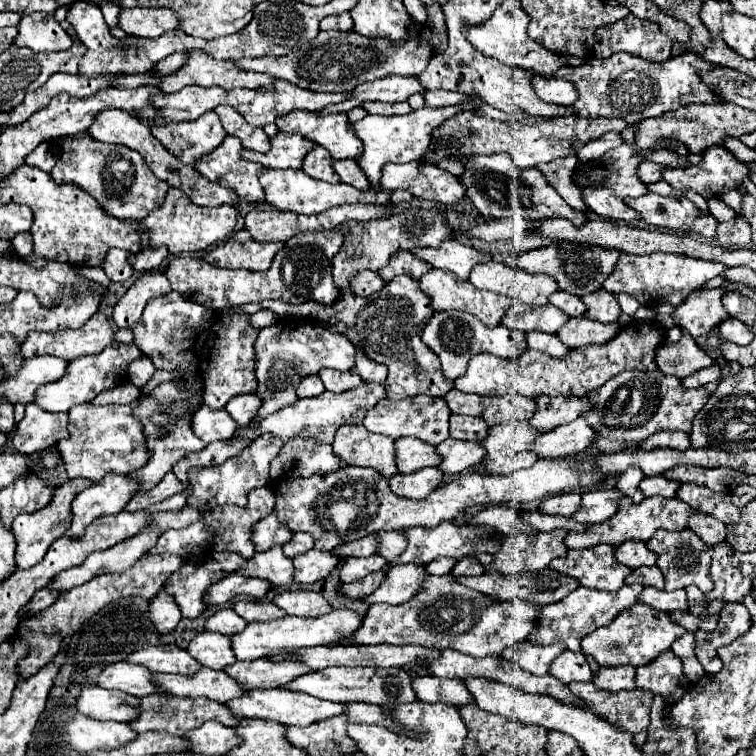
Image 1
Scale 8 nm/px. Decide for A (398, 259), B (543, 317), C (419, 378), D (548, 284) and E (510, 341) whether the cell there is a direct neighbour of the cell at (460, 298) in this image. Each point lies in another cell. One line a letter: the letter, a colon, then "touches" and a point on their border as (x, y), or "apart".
A: touches (426, 272)
B: touches (506, 312)
C: touches (426, 296)
D: touches (490, 290)
E: touches (470, 314)

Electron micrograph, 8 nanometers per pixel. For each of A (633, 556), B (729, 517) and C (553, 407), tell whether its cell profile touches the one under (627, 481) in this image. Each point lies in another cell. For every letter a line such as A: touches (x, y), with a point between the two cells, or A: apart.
A: apart
B: apart
C: apart

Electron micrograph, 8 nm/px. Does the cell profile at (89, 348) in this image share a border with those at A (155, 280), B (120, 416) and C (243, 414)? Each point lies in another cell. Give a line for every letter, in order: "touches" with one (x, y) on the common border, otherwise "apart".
A: touches (111, 321)
B: apart
C: apart

